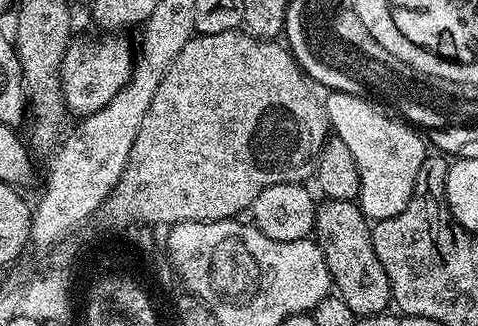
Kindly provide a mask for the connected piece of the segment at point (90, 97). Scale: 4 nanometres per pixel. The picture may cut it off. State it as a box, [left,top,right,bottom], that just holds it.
[60,37,134,115]

